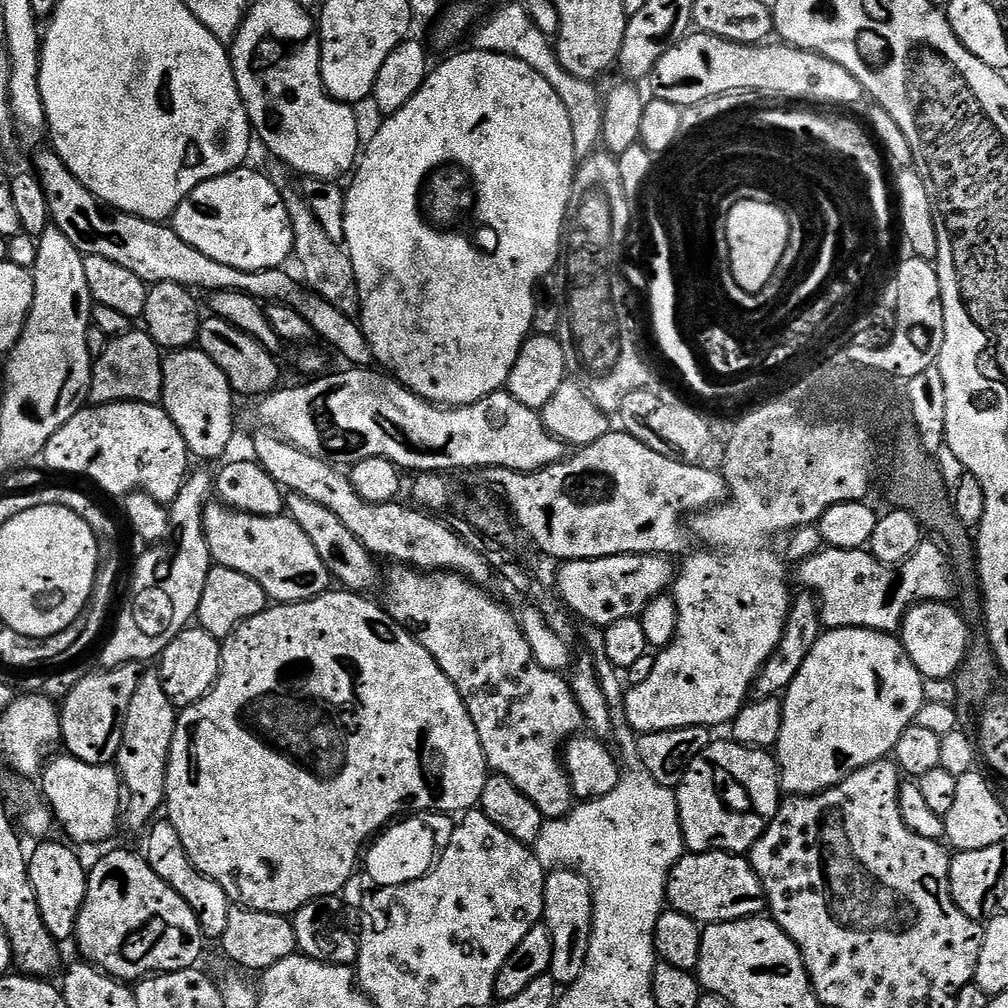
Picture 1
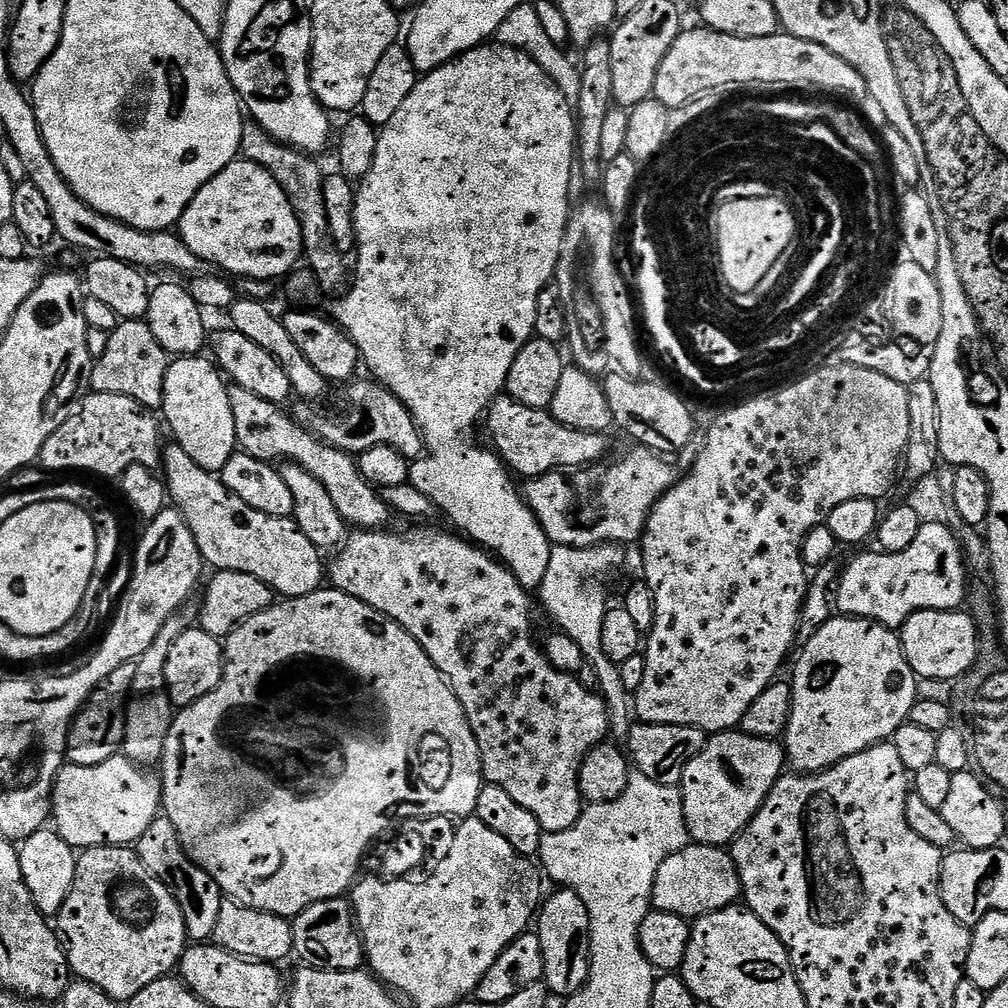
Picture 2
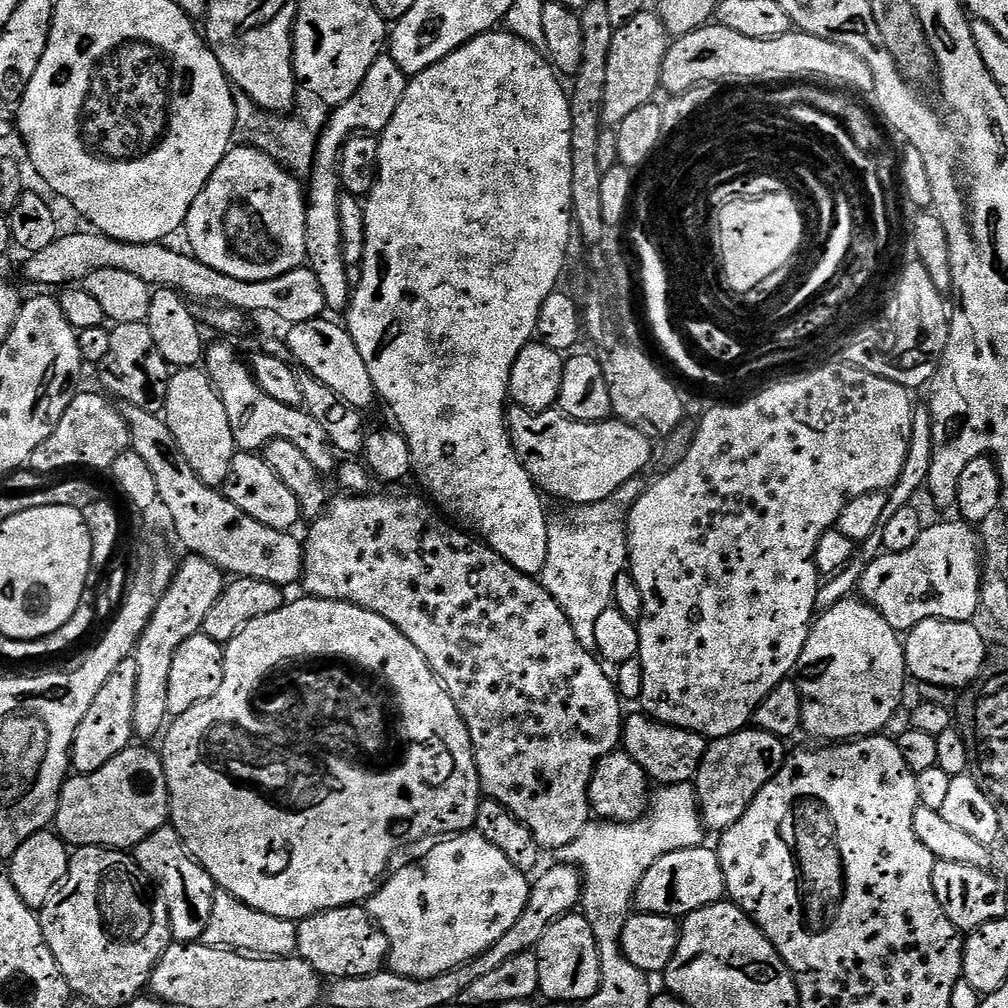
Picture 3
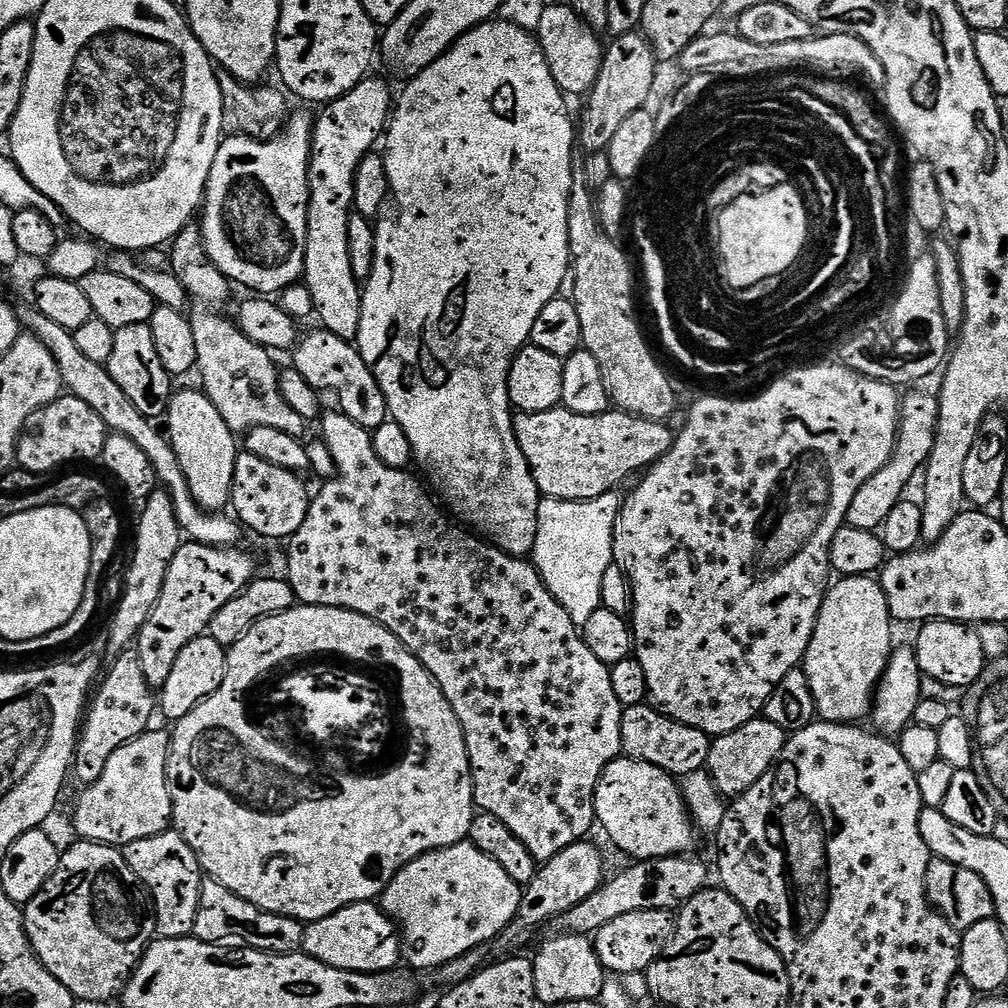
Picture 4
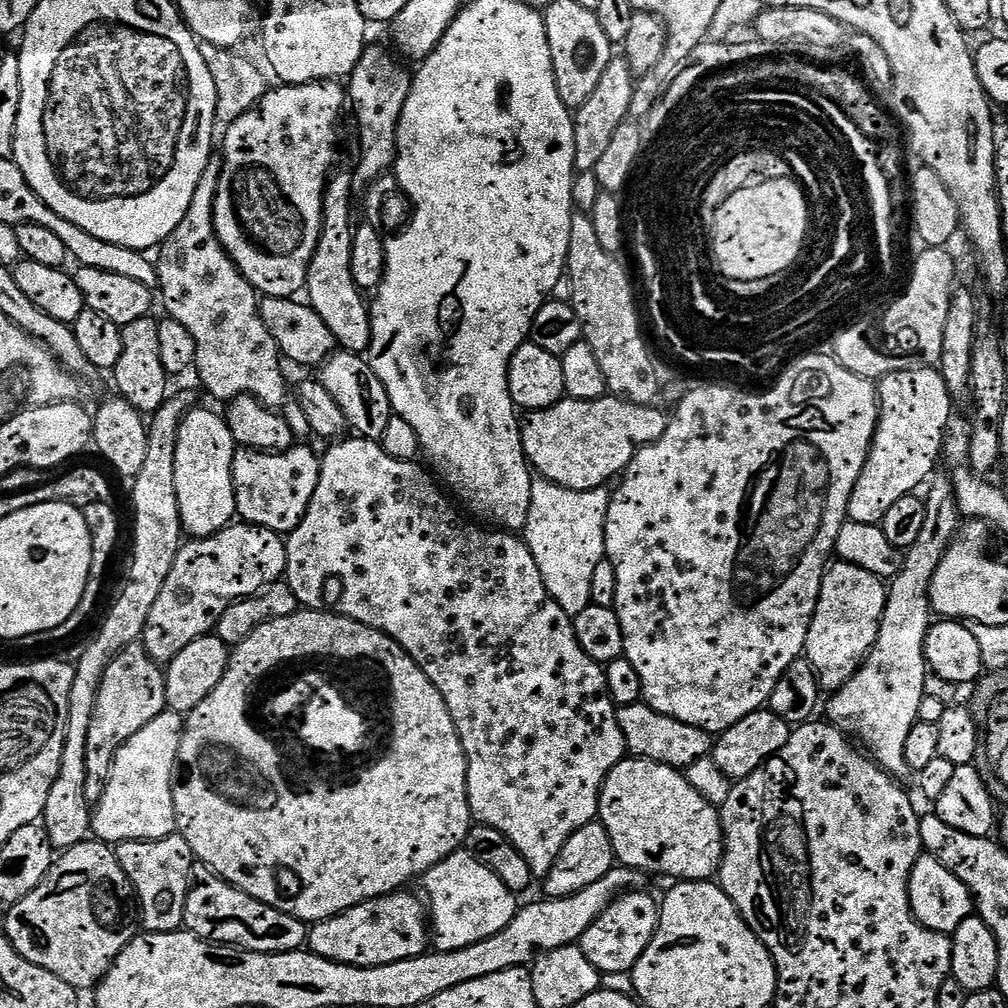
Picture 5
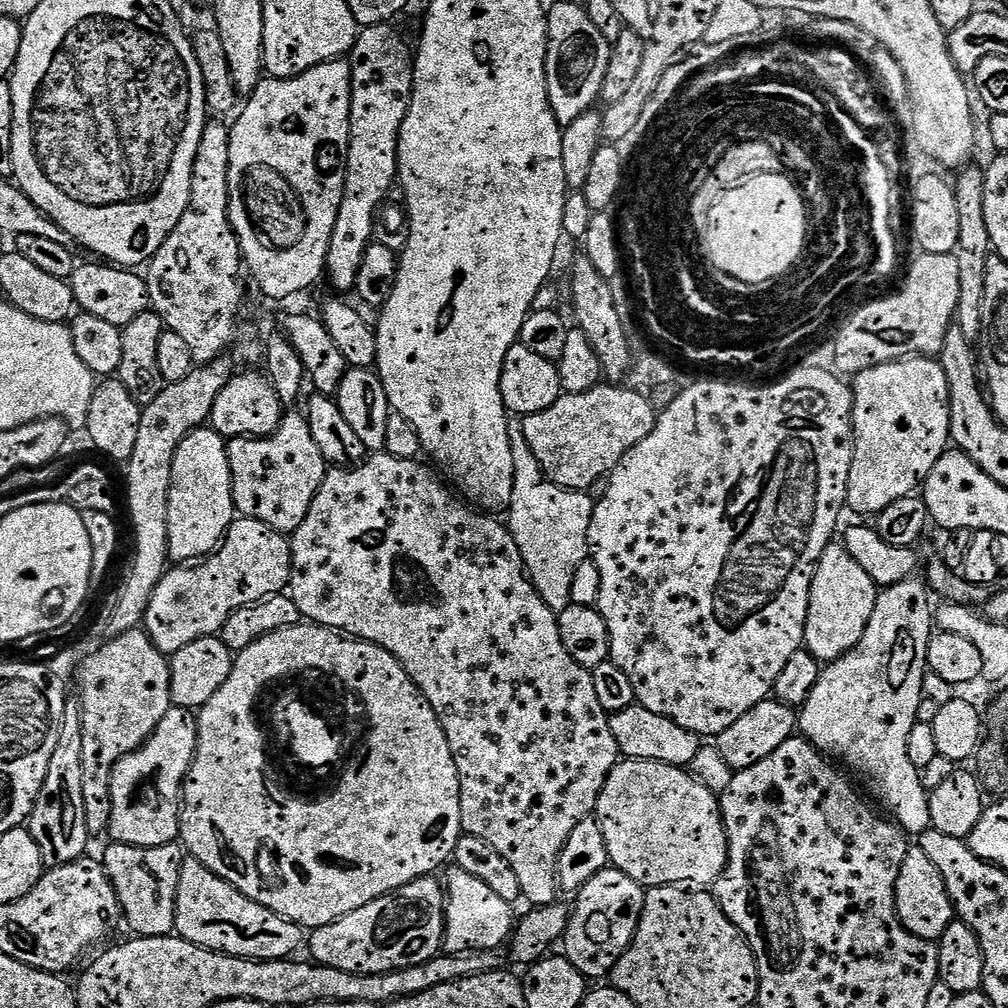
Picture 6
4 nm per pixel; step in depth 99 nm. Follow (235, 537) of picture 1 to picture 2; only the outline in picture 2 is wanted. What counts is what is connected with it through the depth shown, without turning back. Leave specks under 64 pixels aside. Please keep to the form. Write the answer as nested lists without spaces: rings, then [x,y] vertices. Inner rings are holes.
[[[168,442],[163,445],[162,479],[168,489],[169,501],[180,511],[182,518],[186,518],[186,526],[190,526],[190,534],[194,534],[194,542],[198,542],[200,557],[209,569],[254,574],[254,578],[266,582],[266,586],[270,586],[280,598],[305,596],[316,592],[325,583],[326,564],[320,561],[321,549],[314,547],[310,538],[302,534],[295,520],[287,516],[262,514],[262,510],[246,506],[238,494],[230,494],[230,490],[226,490],[217,473],[202,470],[202,466],[198,466],[198,462],[194,462],[194,458],[190,458],[180,444]]]

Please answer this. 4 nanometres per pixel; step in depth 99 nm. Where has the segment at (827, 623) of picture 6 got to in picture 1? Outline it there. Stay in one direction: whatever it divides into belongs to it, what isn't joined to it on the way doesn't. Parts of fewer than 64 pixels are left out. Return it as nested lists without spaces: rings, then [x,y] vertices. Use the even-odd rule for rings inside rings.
[[[834,628],[825,631],[814,642],[814,650],[806,654],[802,662],[802,670],[794,678],[794,682],[783,693],[782,703],[784,706],[784,721],[782,722],[782,734],[778,734],[778,742],[774,749],[776,765],[780,767],[780,786],[789,797],[793,796],[816,796],[827,788],[838,786],[850,774],[862,770],[862,766],[870,766],[874,762],[891,757],[896,751],[898,738],[902,738],[905,730],[915,721],[918,710],[924,705],[924,682],[919,670],[910,662],[903,643],[895,635],[887,632],[875,632],[869,628]]]

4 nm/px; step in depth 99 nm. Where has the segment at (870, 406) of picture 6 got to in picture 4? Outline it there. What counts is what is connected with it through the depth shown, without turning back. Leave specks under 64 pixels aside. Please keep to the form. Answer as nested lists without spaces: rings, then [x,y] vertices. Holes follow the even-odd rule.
[[[912,390],[909,396],[905,395],[900,402],[900,432],[896,435],[896,449],[892,451],[890,462],[882,470],[878,470],[878,474],[874,474],[874,478],[870,478],[862,486],[862,490],[858,490],[858,494],[854,494],[854,502],[850,502],[850,510],[846,521],[847,527],[857,528],[858,530],[870,530],[876,532],[886,522],[886,514],[890,514],[890,510],[894,510],[894,506],[898,506],[898,502],[905,499],[908,483],[912,479],[917,479],[918,473],[928,463],[932,447],[934,446],[934,438],[936,437],[936,427],[938,426],[938,418],[940,417],[940,402],[935,395],[932,396],[928,392],[916,392],[920,390]]]

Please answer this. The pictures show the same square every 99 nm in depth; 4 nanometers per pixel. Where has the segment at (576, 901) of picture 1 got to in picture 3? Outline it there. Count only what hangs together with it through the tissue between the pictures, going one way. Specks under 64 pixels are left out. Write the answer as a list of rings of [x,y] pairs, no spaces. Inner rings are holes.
[[[569,914],[558,918],[542,934],[534,949],[538,962],[539,995],[564,1004],[586,1002],[600,985],[600,951],[594,930],[583,914]]]

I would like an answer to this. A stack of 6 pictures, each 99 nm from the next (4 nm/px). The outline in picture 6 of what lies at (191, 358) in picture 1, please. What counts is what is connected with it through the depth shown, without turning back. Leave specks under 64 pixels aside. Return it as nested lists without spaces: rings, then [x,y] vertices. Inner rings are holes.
[[[210,426],[189,432],[174,454],[168,503],[168,555],[176,562],[199,562],[212,555],[237,515],[232,497],[232,471],[225,437]]]

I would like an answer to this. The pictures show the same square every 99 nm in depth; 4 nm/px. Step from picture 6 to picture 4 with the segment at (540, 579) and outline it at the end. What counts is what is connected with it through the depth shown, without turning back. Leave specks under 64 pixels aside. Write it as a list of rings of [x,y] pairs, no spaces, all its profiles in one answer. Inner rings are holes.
[[[613,490],[589,500],[544,498],[538,506],[538,534],[530,553],[531,563],[550,594],[578,626],[602,607],[602,580],[614,562],[614,522],[621,503],[621,493]]]

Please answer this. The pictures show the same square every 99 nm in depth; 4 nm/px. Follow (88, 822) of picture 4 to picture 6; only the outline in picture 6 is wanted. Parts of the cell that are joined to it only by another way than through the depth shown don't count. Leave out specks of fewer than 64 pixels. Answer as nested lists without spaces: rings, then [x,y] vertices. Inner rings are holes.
[[[173,706],[158,722],[147,742],[129,756],[123,756],[112,771],[112,813],[108,823],[107,835],[118,844],[133,844],[134,846],[162,846],[174,844],[180,840],[180,810],[184,794],[184,781],[188,779],[188,771],[196,756],[199,726],[198,716],[193,709]]]

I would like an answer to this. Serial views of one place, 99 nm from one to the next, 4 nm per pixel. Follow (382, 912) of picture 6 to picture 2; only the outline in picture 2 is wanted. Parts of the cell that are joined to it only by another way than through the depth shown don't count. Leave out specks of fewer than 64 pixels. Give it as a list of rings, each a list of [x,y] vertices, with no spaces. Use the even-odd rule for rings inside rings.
[[[347,899],[314,902],[314,906],[302,910],[292,920],[292,933],[292,951],[297,957],[300,955],[301,965],[331,972],[354,972],[365,967],[364,941]]]

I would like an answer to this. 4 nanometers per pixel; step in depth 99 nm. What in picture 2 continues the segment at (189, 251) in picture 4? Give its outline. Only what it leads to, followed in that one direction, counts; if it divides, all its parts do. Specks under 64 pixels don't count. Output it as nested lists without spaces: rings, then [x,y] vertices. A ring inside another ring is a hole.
[[[232,386],[229,387],[228,397],[230,410],[234,410],[234,434],[239,451],[259,460],[302,466],[302,470],[322,482],[330,498],[334,498],[334,506],[338,506],[338,514],[342,514],[345,525],[360,530],[384,530],[389,527],[388,519],[393,518],[393,510],[388,508],[379,491],[362,478],[359,463],[349,453],[331,448],[315,431],[308,429],[307,432],[294,417],[287,416],[281,405],[266,402],[266,398],[258,398],[258,394]]]

